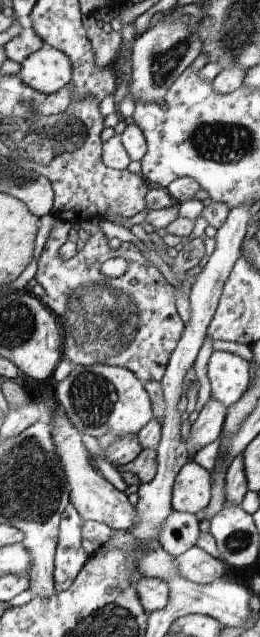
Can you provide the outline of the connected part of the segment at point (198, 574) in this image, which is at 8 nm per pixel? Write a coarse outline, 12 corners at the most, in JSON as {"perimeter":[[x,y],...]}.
{"perimeter":[[194,546],[176,557],[179,571],[198,584],[229,576],[222,560]]}

